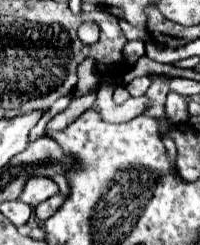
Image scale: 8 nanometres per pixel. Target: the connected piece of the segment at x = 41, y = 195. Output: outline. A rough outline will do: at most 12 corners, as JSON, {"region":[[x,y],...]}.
{"region":[[30,178],[20,200],[36,208],[58,192],[50,178]]}

